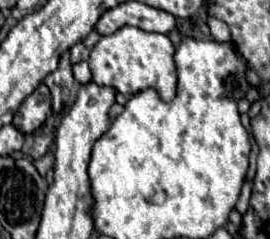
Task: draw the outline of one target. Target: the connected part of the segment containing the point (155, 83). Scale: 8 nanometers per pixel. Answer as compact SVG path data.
M124 26L110 36L102 36L92 48L88 58L92 80L98 86L110 86L116 92L128 96L144 88L156 88L162 100L172 100L176 96L178 72L174 64L174 46L166 34L150 34L140 28Z

